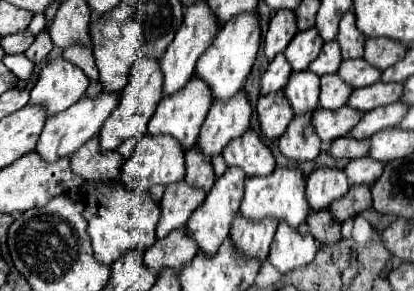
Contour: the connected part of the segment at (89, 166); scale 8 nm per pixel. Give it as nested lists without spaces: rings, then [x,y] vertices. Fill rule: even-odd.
[[[99,138],[87,140],[73,156],[71,156],[71,168],[75,174],[79,174],[83,180],[117,180],[119,170],[123,164],[123,156],[113,152],[101,152]]]

